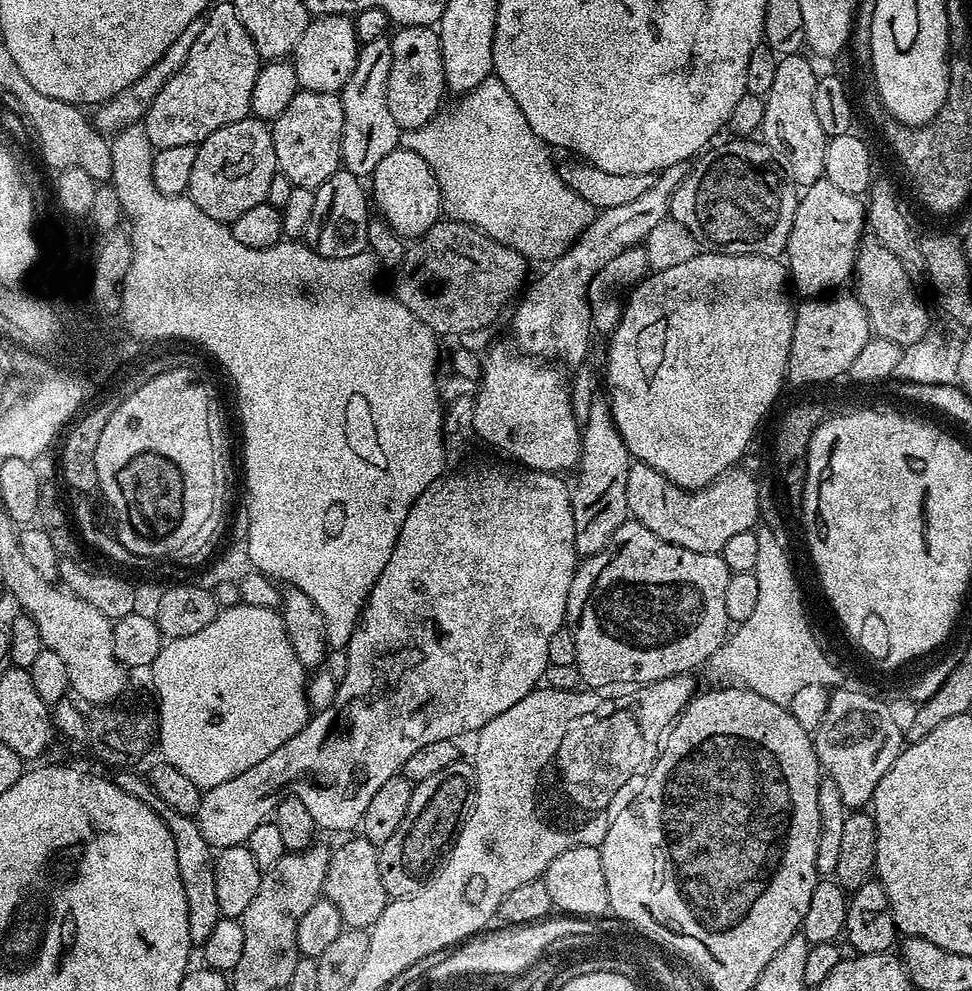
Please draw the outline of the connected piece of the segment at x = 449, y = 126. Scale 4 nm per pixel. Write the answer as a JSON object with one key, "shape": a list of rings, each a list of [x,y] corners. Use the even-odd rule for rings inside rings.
{"shape":[[[495,78],[482,81],[474,90],[463,93],[453,106],[452,112],[441,111],[432,117],[426,126],[405,131],[403,147],[414,154],[426,158],[440,187],[440,202],[445,217],[471,224],[490,238],[521,252],[529,261],[551,262],[588,229],[594,222],[597,209],[586,202],[560,177],[557,161],[552,161],[553,153],[526,122],[526,114],[514,102],[510,90]]]}

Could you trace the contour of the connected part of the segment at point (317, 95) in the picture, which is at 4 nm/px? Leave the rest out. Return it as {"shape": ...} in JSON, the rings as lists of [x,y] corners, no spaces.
{"shape":[[[297,92],[294,102],[278,114],[276,120],[271,121],[272,141],[274,142],[274,154],[278,172],[285,175],[289,182],[298,188],[315,188],[326,178],[330,178],[335,172],[341,171],[342,161],[342,134],[344,133],[344,111],[339,95],[334,92]]]}

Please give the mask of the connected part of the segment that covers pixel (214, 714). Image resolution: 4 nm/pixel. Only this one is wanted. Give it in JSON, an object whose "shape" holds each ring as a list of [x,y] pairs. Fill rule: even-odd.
{"shape":[[[239,603],[230,609],[217,611],[214,622],[210,622],[210,626],[198,630],[198,634],[186,634],[186,638],[161,643],[158,658],[154,658],[154,662],[150,665],[151,672],[152,688],[156,691],[157,702],[160,703],[158,748],[160,744],[161,750],[164,751],[163,759],[174,765],[201,790],[207,790],[218,786],[221,782],[229,781],[230,778],[236,777],[243,770],[248,770],[250,766],[262,762],[262,758],[266,758],[266,754],[274,754],[274,750],[278,750],[278,746],[282,746],[287,740],[294,738],[294,734],[301,732],[310,719],[310,705],[306,691],[306,669],[298,662],[298,658],[288,641],[284,620],[280,617],[279,611],[276,610]]]}

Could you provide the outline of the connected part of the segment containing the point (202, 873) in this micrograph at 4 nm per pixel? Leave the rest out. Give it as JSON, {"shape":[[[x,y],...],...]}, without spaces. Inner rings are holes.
{"shape":[[[136,770],[117,771],[114,782],[122,790],[126,790],[126,794],[134,794],[134,798],[146,802],[146,806],[157,812],[172,831],[174,850],[178,854],[178,874],[182,874],[182,890],[186,890],[186,914],[190,922],[190,938],[193,945],[203,946],[222,917],[218,906],[218,894],[214,894],[214,852],[206,842],[206,838],[202,838],[200,825],[193,817],[172,810],[152,789],[149,781],[143,775],[140,777]]]}

